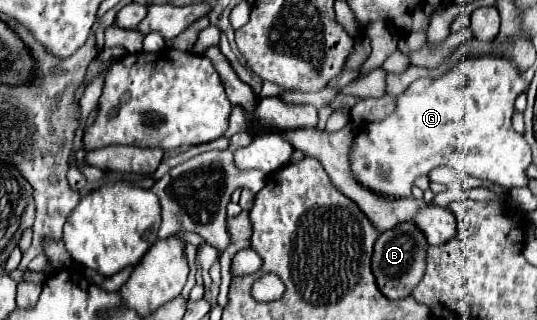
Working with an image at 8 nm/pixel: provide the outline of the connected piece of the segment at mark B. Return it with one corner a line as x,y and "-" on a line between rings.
400,223
398,227
382,233
374,243
374,255
372,255
372,273
376,277
376,285
388,299
404,299
410,295
410,291
418,285
418,281
424,275
426,269
426,237
422,231
412,223

